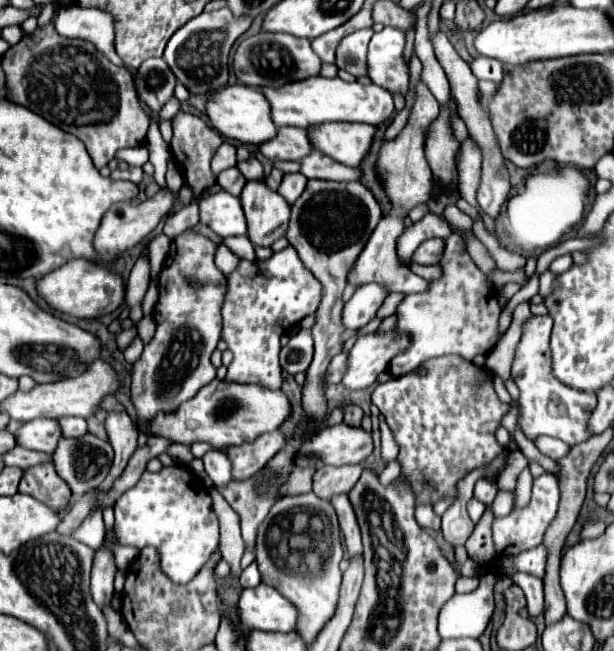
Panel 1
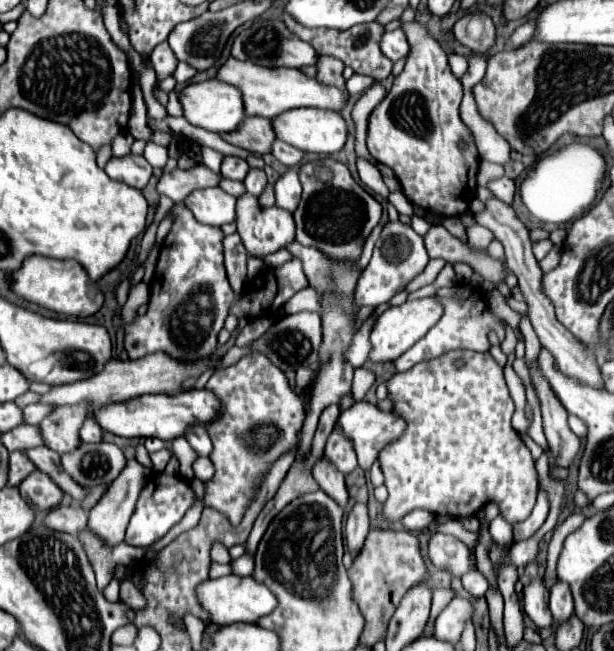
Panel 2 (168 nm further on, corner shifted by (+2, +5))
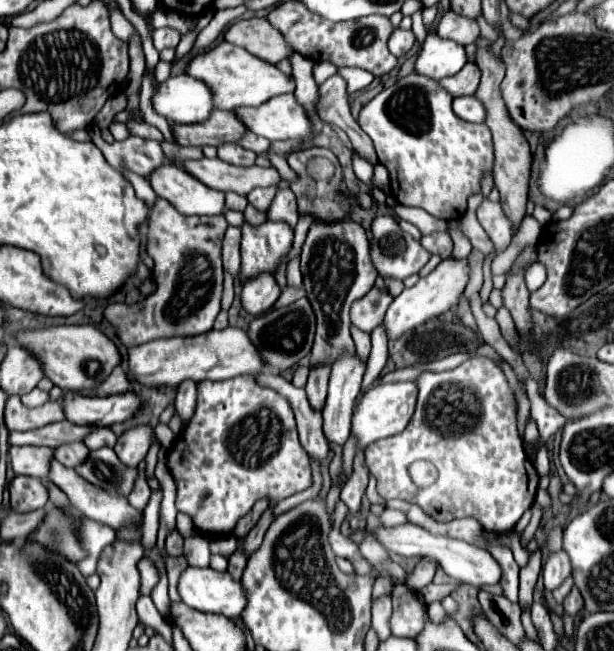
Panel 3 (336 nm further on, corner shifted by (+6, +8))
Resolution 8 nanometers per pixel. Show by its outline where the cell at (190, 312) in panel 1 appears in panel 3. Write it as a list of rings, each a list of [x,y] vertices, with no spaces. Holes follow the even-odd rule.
[[[156,199],[150,211],[148,255],[154,259],[152,277],[156,291],[138,305],[110,303],[104,317],[116,327],[126,347],[136,347],[164,337],[192,337],[208,333],[220,313],[222,299],[222,237],[228,229],[224,215],[188,217],[166,199]]]

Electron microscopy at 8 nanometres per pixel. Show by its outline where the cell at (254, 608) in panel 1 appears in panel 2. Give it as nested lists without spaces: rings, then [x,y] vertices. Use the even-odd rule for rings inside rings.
[[[222,576],[222,578],[208,578],[196,588],[196,598],[200,608],[208,614],[210,624],[234,624],[234,622],[256,622],[260,616],[266,616],[266,612],[272,612],[276,608],[274,594],[264,588],[264,584],[258,584],[254,578],[242,578],[242,576]]]

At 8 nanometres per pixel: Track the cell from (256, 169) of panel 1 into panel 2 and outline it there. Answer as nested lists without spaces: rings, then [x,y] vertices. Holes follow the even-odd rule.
[[[250,168],[248,176],[246,176],[246,180],[244,180],[244,186],[246,186],[248,194],[252,194],[252,196],[256,196],[256,198],[258,198],[258,196],[264,192],[266,184],[268,184],[268,180],[266,180],[266,174],[264,174],[264,170]]]

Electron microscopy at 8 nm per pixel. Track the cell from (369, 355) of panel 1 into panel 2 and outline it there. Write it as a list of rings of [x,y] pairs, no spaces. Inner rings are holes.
[[[428,296],[420,300],[408,300],[400,306],[392,306],[386,312],[380,314],[376,326],[372,328],[370,340],[372,340],[372,352],[370,362],[390,362],[402,356],[406,350],[410,350],[442,316],[442,304],[438,302],[438,296]]]

